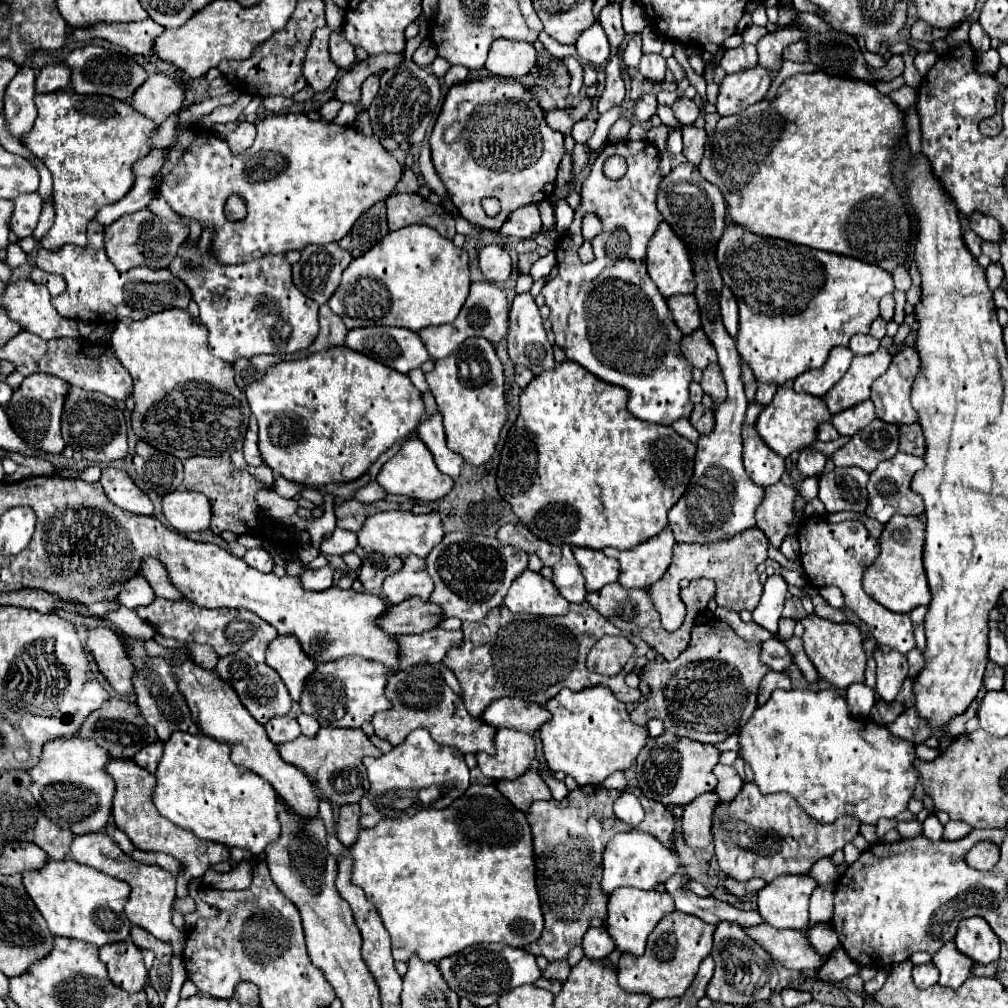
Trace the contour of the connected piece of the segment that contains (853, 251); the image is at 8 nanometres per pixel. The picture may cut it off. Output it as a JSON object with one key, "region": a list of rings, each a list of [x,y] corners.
{"region":[[[816,71],[816,73],[808,73],[808,75],[800,73],[794,77],[788,77],[780,85],[776,99],[772,99],[772,101],[764,99],[760,103],[746,107],[738,115],[722,117],[716,125],[716,131],[708,135],[706,153],[700,163],[700,173],[704,179],[708,179],[710,183],[714,183],[722,189],[722,195],[728,203],[728,215],[734,223],[746,225],[748,229],[754,229],[754,233],[762,233],[768,237],[782,237],[782,239],[798,243],[798,245],[806,245],[806,247],[814,247],[814,249],[822,249],[822,251],[838,253],[838,255],[848,255],[848,257],[860,259],[864,263],[878,265],[884,271],[892,273],[896,267],[906,263],[906,259],[912,251],[912,239],[914,239],[914,233],[910,229],[912,227],[910,225],[910,211],[908,211],[902,195],[898,193],[898,187],[894,185],[892,173],[890,173],[894,147],[902,139],[906,139],[906,113],[902,109],[898,109],[898,105],[888,95],[880,93],[874,85],[860,81],[860,79],[834,77],[824,71]]]}

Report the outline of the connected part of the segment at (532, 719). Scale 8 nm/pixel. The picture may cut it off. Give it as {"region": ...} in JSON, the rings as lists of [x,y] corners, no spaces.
{"region":[[[502,697],[486,709],[482,719],[494,727],[514,727],[526,733],[540,729],[546,721],[550,721],[550,713],[544,705],[536,705],[518,697]]]}

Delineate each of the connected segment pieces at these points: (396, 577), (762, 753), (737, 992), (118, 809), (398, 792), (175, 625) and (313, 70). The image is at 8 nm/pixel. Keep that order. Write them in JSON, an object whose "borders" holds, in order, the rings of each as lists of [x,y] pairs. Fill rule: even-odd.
{"borders":[[[[408,555],[402,569],[384,581],[382,591],[390,605],[402,603],[412,597],[428,599],[434,591],[434,581],[426,571],[426,559]]],[[[836,689],[810,691],[774,691],[766,705],[760,705],[750,721],[740,731],[740,757],[754,769],[754,783],[760,793],[790,793],[802,809],[820,823],[834,823],[842,815],[858,817],[862,823],[876,825],[880,817],[896,817],[908,809],[908,801],[918,783],[918,771],[914,767],[916,753],[914,743],[892,735],[884,725],[874,723],[870,717],[856,719],[844,697]]],[[[720,921],[714,931],[714,947],[712,959],[716,963],[714,977],[706,987],[706,997],[718,1003],[738,1003],[750,1005],[760,999],[768,999],[778,985],[778,971],[770,955],[744,933],[742,925],[732,921]]],[[[112,759],[108,763],[108,773],[114,777],[118,791],[114,795],[114,807],[112,807],[112,815],[114,815],[114,823],[118,829],[122,829],[138,849],[142,851],[162,851],[168,853],[172,857],[176,857],[182,865],[182,873],[178,875],[178,895],[186,897],[188,895],[188,883],[192,879],[202,877],[208,867],[218,865],[222,861],[228,861],[230,853],[226,845],[218,845],[218,843],[210,843],[210,841],[198,841],[198,837],[194,837],[194,833],[176,827],[172,821],[168,821],[166,817],[162,817],[154,803],[152,803],[152,791],[156,787],[156,777],[146,773],[142,767],[134,765],[132,761],[122,761],[122,759]]],[[[426,729],[412,731],[404,743],[394,747],[390,753],[382,757],[364,757],[364,765],[370,779],[370,801],[384,817],[400,817],[414,815],[426,807],[426,799],[422,797],[424,789],[432,787],[432,807],[444,809],[454,799],[458,799],[470,785],[470,771],[464,761],[464,755],[446,745],[438,745]]],[[[154,599],[146,607],[136,609],[138,615],[148,621],[156,633],[164,637],[174,637],[182,643],[206,643],[214,647],[214,651],[222,657],[228,653],[244,651],[248,653],[256,663],[264,661],[264,653],[268,649],[268,643],[278,637],[278,631],[268,625],[264,619],[256,617],[252,611],[242,609],[204,609],[188,599],[170,601],[170,599]]],[[[328,27],[316,29],[304,61],[304,77],[314,87],[314,91],[324,91],[326,87],[330,87],[338,73],[338,67],[334,65],[328,53],[328,37],[330,37]]]]}

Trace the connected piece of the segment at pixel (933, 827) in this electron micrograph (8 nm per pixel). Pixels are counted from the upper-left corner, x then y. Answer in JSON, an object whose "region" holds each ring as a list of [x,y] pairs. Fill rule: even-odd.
{"region":[[[928,815],[928,819],[924,821],[924,835],[938,841],[938,839],[942,839],[942,831],[944,831],[944,825],[938,821],[938,817]]]}

